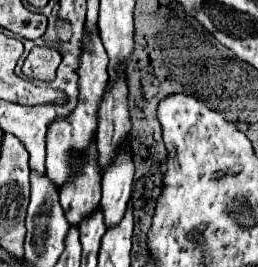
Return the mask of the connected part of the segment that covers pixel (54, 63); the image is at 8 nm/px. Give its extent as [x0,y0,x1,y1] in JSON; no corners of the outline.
[21,48,61,82]

